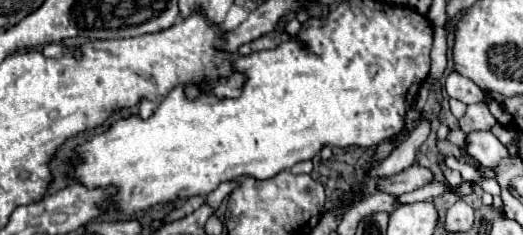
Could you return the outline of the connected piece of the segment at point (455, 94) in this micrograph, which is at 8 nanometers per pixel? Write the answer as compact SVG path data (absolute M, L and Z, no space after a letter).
M455 71L445 77L445 91L447 91L449 97L459 99L459 101L463 101L467 105L469 103L479 103L485 97L485 93L473 81L467 81L467 77L463 77L463 75L455 73Z

